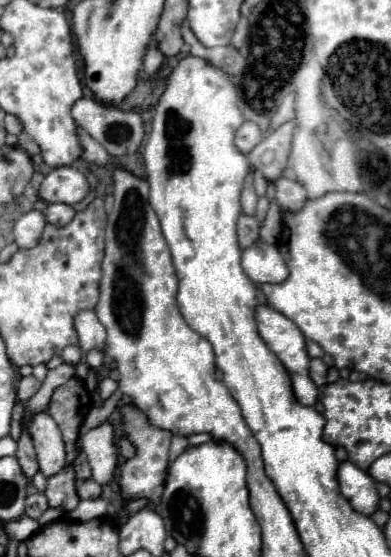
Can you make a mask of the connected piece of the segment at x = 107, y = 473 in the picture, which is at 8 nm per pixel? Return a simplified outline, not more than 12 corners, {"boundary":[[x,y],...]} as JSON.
{"boundary":[[104,421],[82,437],[92,479],[114,479],[118,451],[114,425]]}

